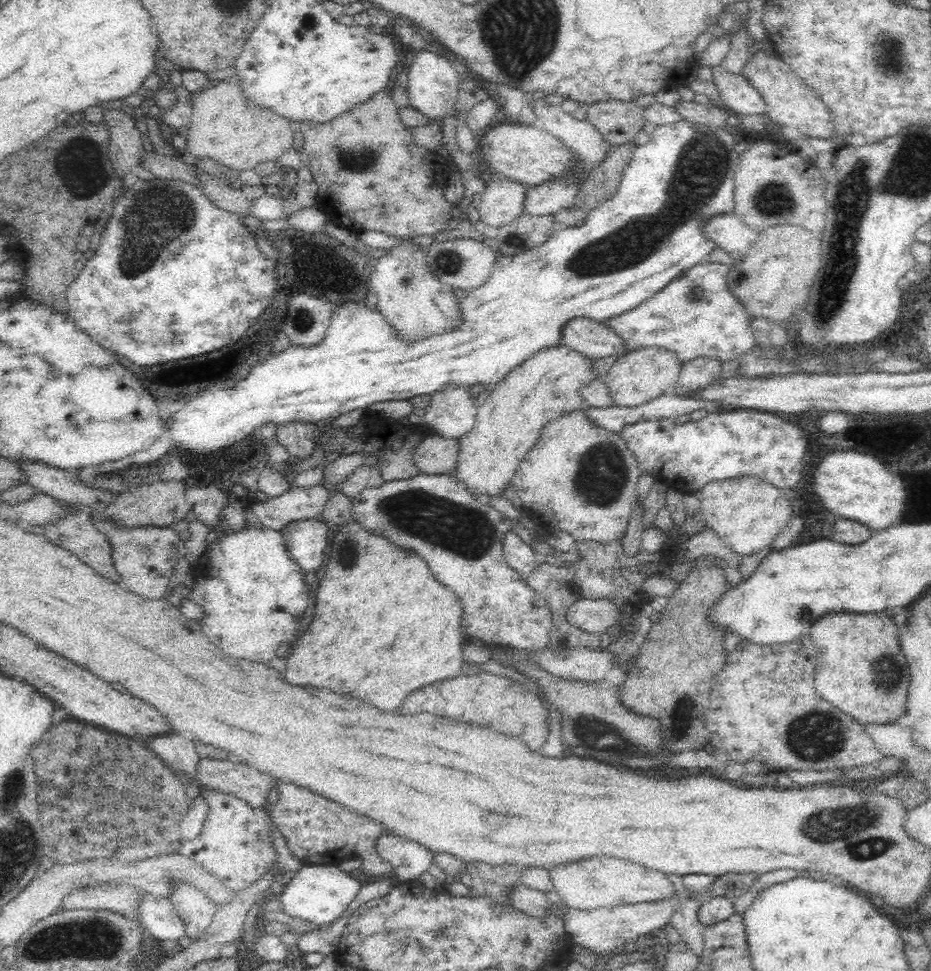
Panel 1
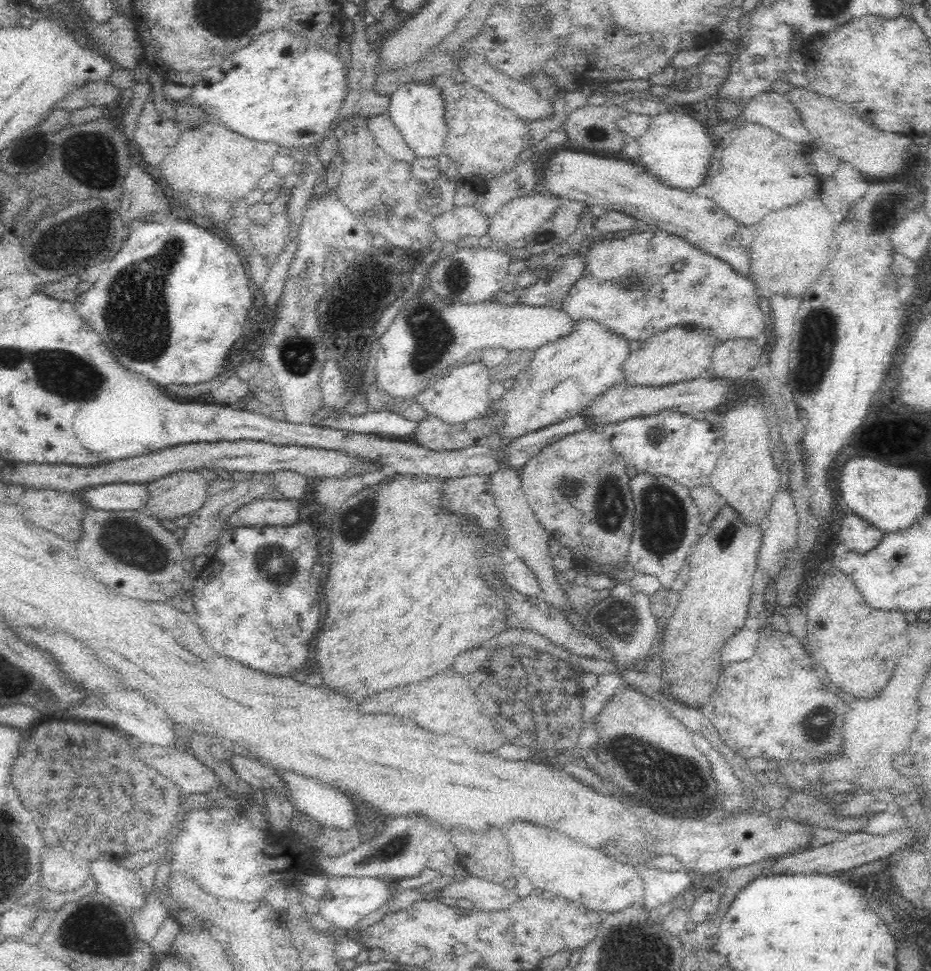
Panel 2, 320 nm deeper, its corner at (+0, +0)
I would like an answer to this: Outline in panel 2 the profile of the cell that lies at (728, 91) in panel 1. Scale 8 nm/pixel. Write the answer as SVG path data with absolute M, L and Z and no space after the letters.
M768 90L756 95L745 106L743 113L748 122L767 127L793 143L812 144L813 138L806 129L800 111L796 104L788 100Z

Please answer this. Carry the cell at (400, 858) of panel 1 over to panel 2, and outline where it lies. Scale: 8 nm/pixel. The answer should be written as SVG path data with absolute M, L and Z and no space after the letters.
M278 768L274 770L286 783L289 797L297 811L308 814L321 825L342 831L356 825L356 810L346 796L326 784L320 784L314 778L298 776L294 772L284 772Z

